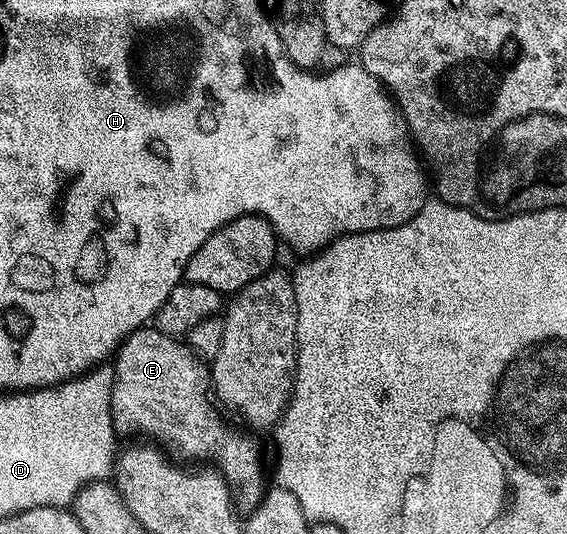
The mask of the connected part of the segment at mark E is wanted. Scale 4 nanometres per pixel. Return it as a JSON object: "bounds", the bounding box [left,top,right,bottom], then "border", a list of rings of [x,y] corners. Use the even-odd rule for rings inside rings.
{"bounds":[112,325,266,513],"border":[[[145,325],[120,344],[120,349],[114,356],[112,430],[120,437],[149,435],[150,438],[157,439],[152,441],[177,460],[209,459],[212,462],[209,464],[215,465],[220,474],[227,479],[235,510],[240,513],[251,513],[259,507],[266,490],[264,471],[260,468],[260,455],[256,452],[256,443],[250,436],[239,435],[236,431],[220,435],[220,415],[216,412],[215,406],[217,407],[217,404],[210,390],[209,368],[205,360],[189,349],[187,342],[157,331],[155,326]]]}

